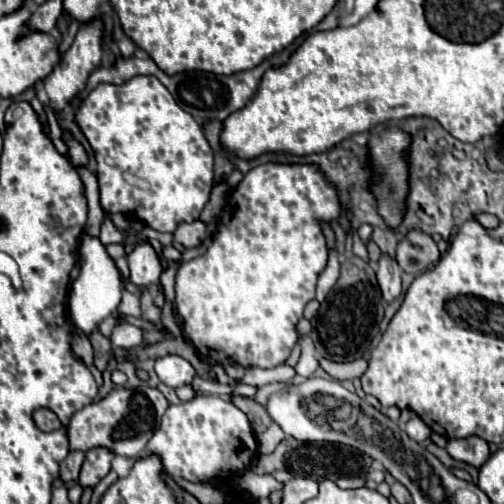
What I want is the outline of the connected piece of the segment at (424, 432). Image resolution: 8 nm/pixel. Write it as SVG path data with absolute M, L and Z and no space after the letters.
M415 416L415 418L411 418L411 420L407 422L405 432L407 432L407 436L409 436L411 440L415 440L415 442L423 442L423 440L427 440L429 434L431 434L431 430L425 426L425 422L421 422L419 416Z

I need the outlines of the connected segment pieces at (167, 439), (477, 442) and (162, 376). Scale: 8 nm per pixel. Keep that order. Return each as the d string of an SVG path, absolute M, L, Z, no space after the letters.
M201 394L189 402L167 408L159 430L145 446L145 456L149 454L159 456L165 474L171 478L185 478L189 482L225 480L249 468L249 462L257 454L257 440L249 420L235 404L219 396Z
M469 436L461 440L447 440L447 452L461 462L479 468L489 458L489 444L479 436Z
M163 356L155 360L155 372L159 380L171 388L179 388L191 384L195 378L195 368L181 356Z

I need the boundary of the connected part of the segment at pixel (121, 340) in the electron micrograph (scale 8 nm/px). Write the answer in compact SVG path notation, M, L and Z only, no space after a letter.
M119 324L111 334L111 344L117 348L135 348L143 342L143 330L133 324Z

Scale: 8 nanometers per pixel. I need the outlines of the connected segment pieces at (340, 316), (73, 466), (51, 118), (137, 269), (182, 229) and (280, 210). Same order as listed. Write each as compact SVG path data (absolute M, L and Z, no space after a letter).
M357 256L347 258L341 264L341 276L337 284L327 294L319 314L311 320L317 352L333 362L353 362L361 358L363 352L369 350L371 338L375 338L379 332L377 322L383 318L383 308L385 300L377 286L373 268Z
M81 450L69 452L67 458L61 462L61 480L63 482L75 482L79 478L83 460L85 460L85 454Z
M42 104L42 106L47 115L47 121L50 128L50 138L53 138L55 146L57 146L57 148L59 148L59 150L65 154L65 144L61 142L61 129L58 125L57 119L48 105Z
M149 242L137 244L129 254L127 254L127 262L129 262L129 282L133 282L135 286L149 290L159 282L159 274L163 272L159 254L155 252L155 248Z
M195 220L195 222L191 222L191 224L183 222L183 224L175 230L175 240L177 240L179 244L183 244L185 248L195 248L195 246L199 246L205 236L207 236L205 224L203 224L201 220Z
M263 164L247 172L227 200L213 244L203 256L181 264L175 280L175 310L183 320L183 336L199 352L205 348L223 352L231 362L259 368L273 368L289 358L299 338L297 322L303 316L303 306L315 298L317 278L327 264L319 220L337 220L337 194L313 170L317 166Z

